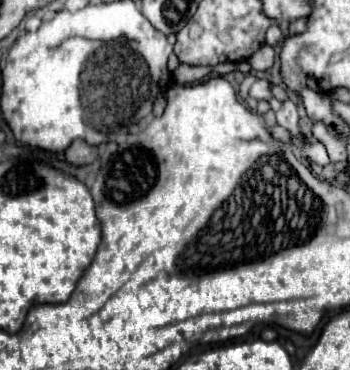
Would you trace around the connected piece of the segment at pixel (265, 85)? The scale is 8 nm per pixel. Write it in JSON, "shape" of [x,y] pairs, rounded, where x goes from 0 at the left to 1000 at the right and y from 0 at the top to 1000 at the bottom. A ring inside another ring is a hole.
{"shape":[[[734,216],[723,232],[717,232],[717,265],[723,270],[769,270],[780,254],[774,254],[774,227],[769,216]]]}

